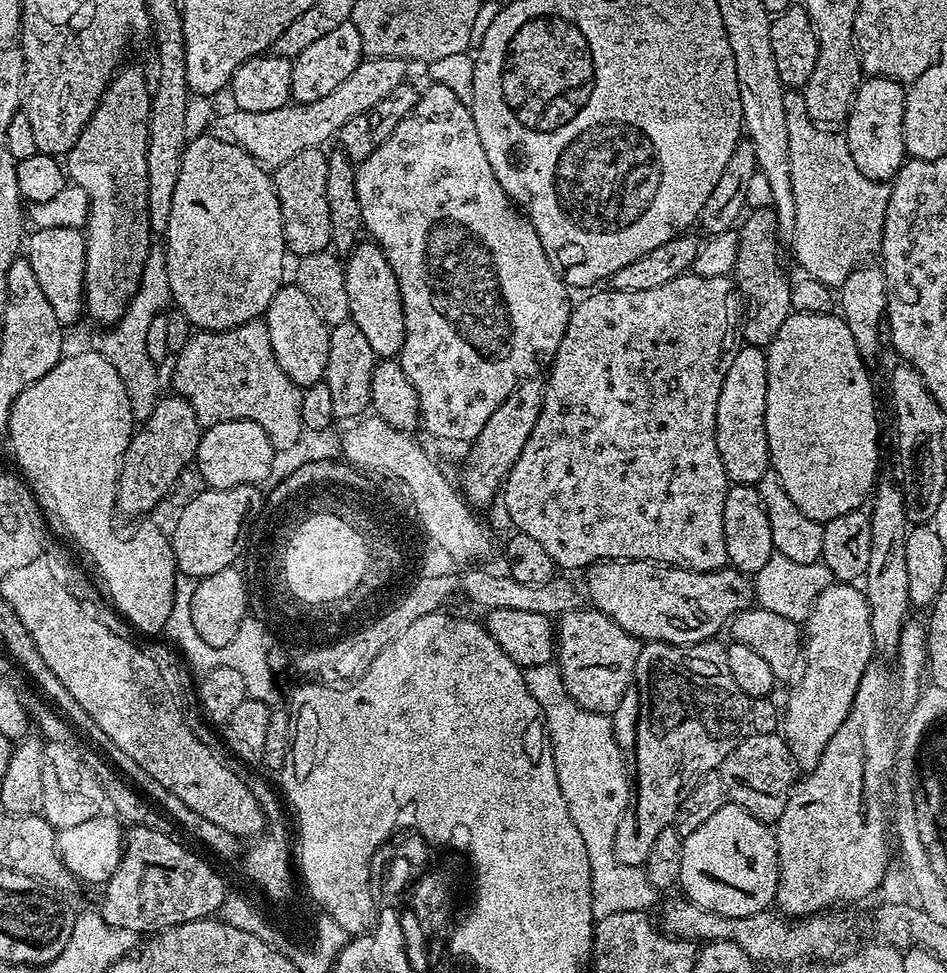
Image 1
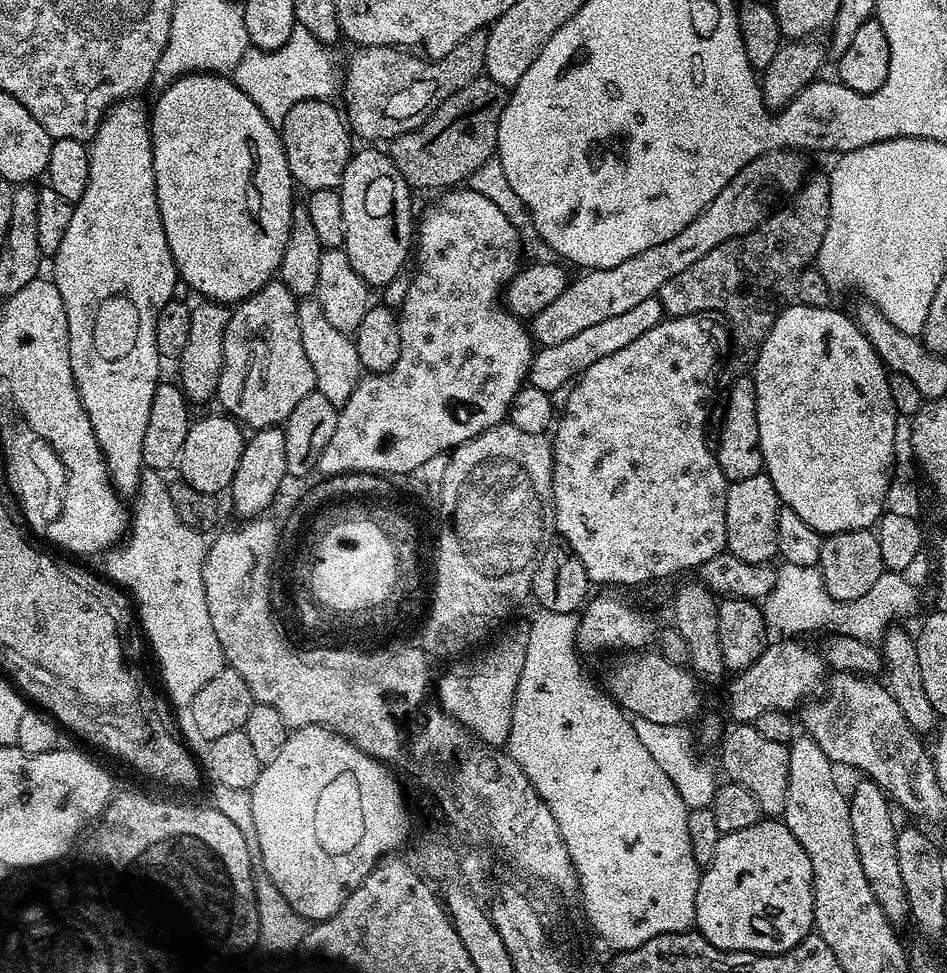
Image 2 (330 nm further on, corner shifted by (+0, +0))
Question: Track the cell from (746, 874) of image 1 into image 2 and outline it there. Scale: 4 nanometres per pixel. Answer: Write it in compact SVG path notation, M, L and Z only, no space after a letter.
M761 818L746 830L721 835L714 858L700 873L695 931L727 952L761 952L769 956L790 950L813 931L815 922L812 867L806 850L780 818Z

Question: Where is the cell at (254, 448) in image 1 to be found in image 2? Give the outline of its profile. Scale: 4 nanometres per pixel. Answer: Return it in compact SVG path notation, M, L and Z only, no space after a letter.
M227 414L204 416L200 421L189 423L186 442L182 442L182 454L178 465L179 479L185 480L194 490L216 496L220 491L231 489L232 479L238 470L246 432L233 417Z

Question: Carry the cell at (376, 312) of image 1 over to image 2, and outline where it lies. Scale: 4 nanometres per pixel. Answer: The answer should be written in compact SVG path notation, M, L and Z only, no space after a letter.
M364 146L348 159L346 173L346 223L348 239L344 242L344 253L350 258L350 266L370 286L383 286L405 271L404 263L408 260L408 251L414 248L414 216L412 220L413 189L400 177L387 151L379 152L379 147Z

